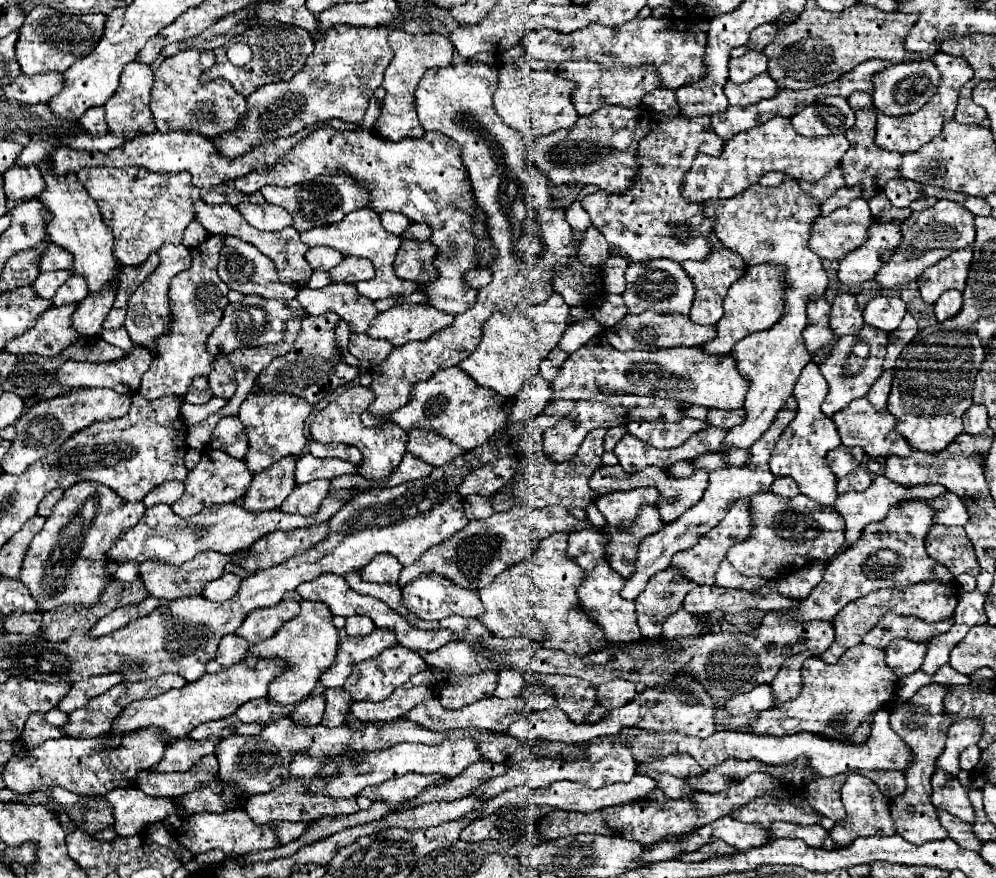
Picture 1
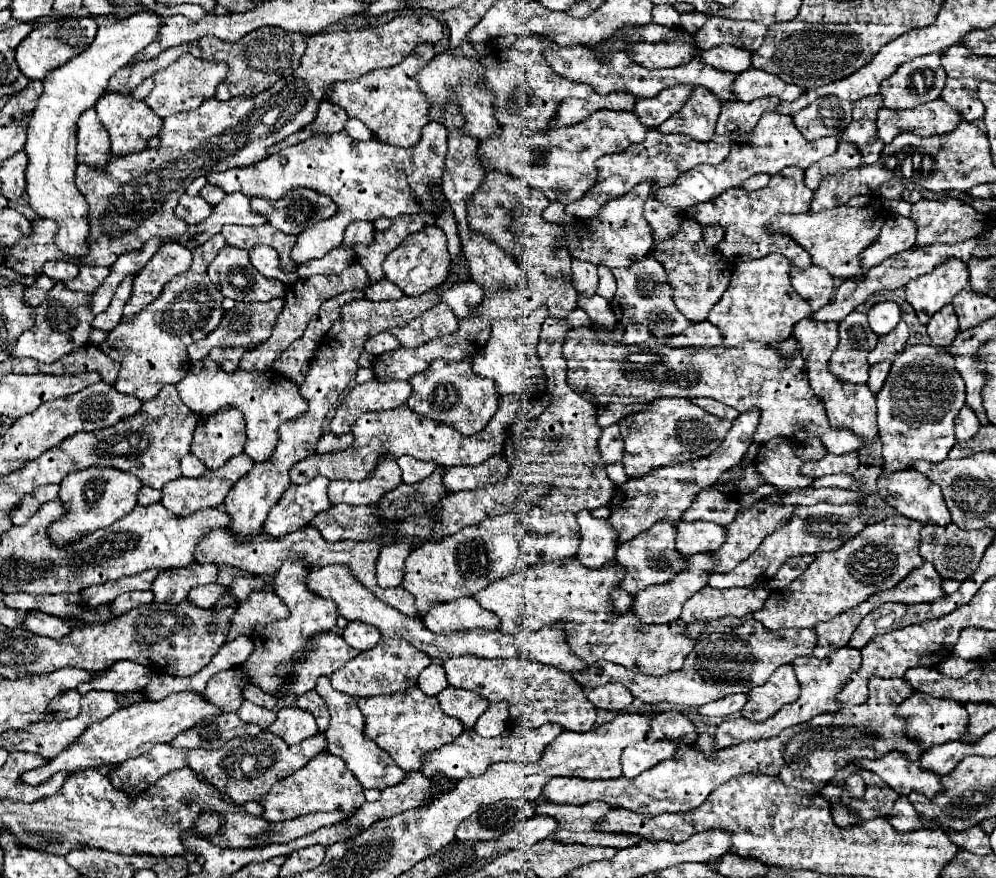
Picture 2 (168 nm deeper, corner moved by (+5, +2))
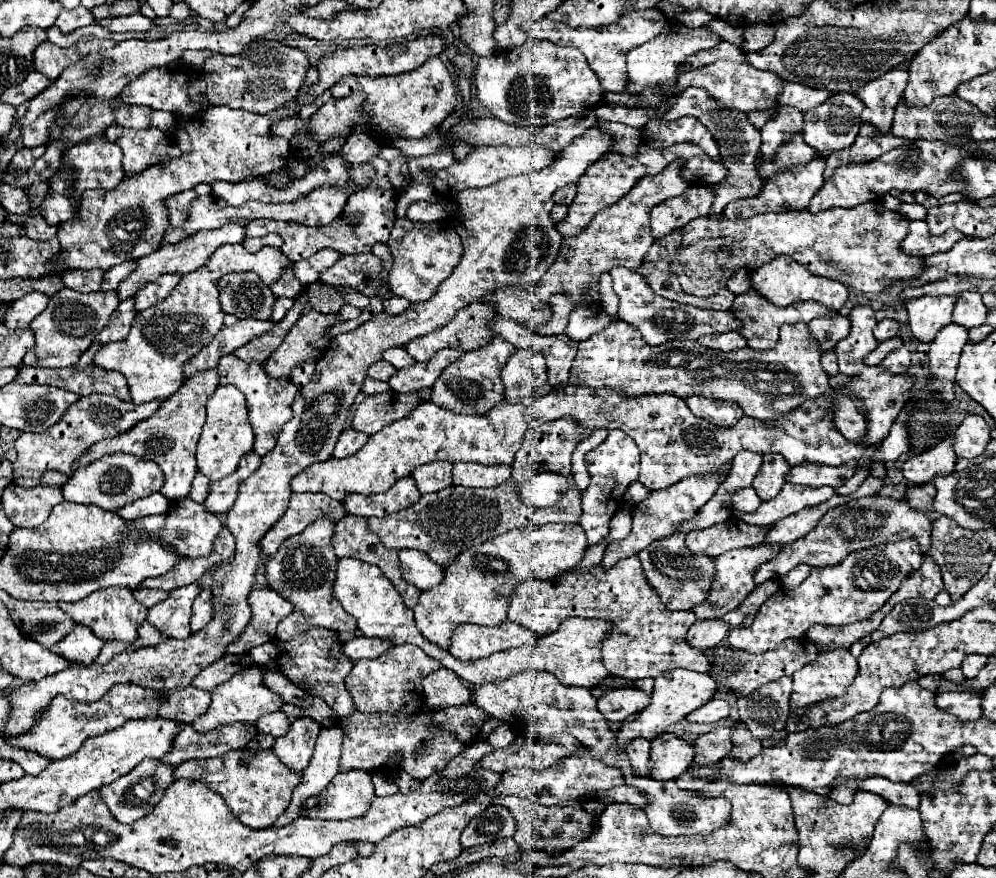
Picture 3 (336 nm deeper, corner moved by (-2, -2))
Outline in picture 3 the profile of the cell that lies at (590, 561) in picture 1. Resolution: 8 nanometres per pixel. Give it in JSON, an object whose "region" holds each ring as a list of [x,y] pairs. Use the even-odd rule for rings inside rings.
{"region":[[[610,430],[608,438],[594,450],[586,454],[586,466],[590,474],[590,484],[582,492],[582,516],[580,524],[586,532],[588,544],[596,546],[608,538],[610,532],[610,518],[618,510],[618,496],[620,488],[624,488],[634,480],[638,480],[638,466],[640,466],[640,452],[638,446],[632,442],[630,436],[626,436],[622,430]]]}

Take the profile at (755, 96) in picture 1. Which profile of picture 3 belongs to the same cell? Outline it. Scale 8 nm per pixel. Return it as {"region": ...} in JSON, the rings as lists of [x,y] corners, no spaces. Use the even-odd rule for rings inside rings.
{"region":[[[784,82],[784,90],[778,94],[778,104],[782,106],[794,106],[802,112],[822,104],[826,98],[830,96],[830,92],[826,90],[814,90],[802,84],[792,84],[792,82]]]}

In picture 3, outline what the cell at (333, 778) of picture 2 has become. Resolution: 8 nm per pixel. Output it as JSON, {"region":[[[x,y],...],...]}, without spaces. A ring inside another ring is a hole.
{"region":[[[346,770],[338,772],[334,780],[316,796],[306,800],[300,814],[322,820],[348,820],[366,814],[374,800],[374,784],[370,772]]]}

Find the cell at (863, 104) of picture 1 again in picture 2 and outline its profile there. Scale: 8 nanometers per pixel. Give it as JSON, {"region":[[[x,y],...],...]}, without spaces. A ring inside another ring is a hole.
{"region":[[[941,98],[921,104],[915,110],[887,110],[877,114],[877,136],[889,144],[901,132],[913,132],[917,136],[935,136],[955,130],[963,122],[963,116]]]}

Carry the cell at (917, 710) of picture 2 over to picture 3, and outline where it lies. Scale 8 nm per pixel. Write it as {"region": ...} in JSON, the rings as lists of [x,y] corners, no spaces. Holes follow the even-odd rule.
{"region":[[[946,692],[936,696],[936,706],[958,716],[962,722],[972,722],[980,718],[980,696],[974,696],[970,692]]]}

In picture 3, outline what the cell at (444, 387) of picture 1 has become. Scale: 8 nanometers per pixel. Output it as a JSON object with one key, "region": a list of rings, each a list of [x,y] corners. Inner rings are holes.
{"region":[[[494,338],[486,346],[466,352],[438,376],[438,380],[430,388],[432,390],[430,402],[456,414],[478,414],[478,416],[488,414],[496,406],[496,402],[504,400],[504,384],[500,378],[500,370],[512,352],[514,346],[502,338]]]}

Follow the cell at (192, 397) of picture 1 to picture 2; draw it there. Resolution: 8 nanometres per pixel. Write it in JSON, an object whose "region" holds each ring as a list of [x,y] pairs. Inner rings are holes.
{"region":[[[209,356],[203,358],[203,370],[199,374],[187,372],[187,378],[183,378],[177,384],[177,392],[179,392],[181,400],[193,412],[197,412],[201,416],[213,414],[217,408],[217,402],[235,404],[245,414],[245,422],[247,422],[245,454],[251,456],[255,462],[267,460],[271,456],[271,452],[275,450],[277,440],[279,440],[279,434],[277,434],[279,424],[303,414],[303,410],[307,410],[307,402],[299,396],[299,388],[291,380],[283,378],[281,374],[275,374],[275,370],[267,370],[267,372],[235,370],[235,372],[227,374]]]}

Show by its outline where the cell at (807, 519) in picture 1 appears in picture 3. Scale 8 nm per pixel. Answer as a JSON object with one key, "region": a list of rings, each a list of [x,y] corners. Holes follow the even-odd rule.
{"region":[[[880,496],[852,500],[844,506],[830,508],[828,514],[822,516],[818,526],[814,530],[810,530],[804,538],[798,538],[798,540],[782,546],[780,552],[770,562],[762,564],[752,574],[754,584],[760,586],[768,580],[778,580],[788,570],[792,570],[794,566],[798,566],[802,562],[806,562],[810,566],[832,566],[832,564],[842,562],[842,558],[846,558],[846,554],[850,554],[854,550],[880,546],[880,544],[910,538],[910,536],[916,536],[918,544],[922,546],[922,552],[926,552],[930,548],[930,526],[932,526],[932,522],[930,522],[928,514],[910,508],[902,500],[894,502],[890,498],[880,498]]]}

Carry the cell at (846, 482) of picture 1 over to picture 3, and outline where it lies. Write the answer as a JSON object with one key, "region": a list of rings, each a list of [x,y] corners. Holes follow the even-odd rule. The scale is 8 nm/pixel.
{"region":[[[788,484],[786,490],[782,490],[776,498],[762,502],[762,506],[752,512],[752,514],[744,514],[740,510],[734,510],[734,514],[744,520],[746,524],[754,524],[754,526],[772,526],[774,522],[800,512],[806,506],[818,506],[820,502],[830,500],[836,494],[836,488],[832,486],[820,486],[820,488],[812,488],[812,486],[798,486],[798,484]]]}

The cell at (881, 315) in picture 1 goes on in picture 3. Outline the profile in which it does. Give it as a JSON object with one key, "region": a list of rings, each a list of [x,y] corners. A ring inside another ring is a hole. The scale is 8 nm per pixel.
{"region":[[[884,318],[884,320],[880,320],[880,322],[878,322],[878,326],[874,328],[874,338],[876,338],[878,342],[884,342],[884,340],[888,340],[888,338],[896,336],[898,328],[900,328],[900,324],[898,324],[896,320]]]}

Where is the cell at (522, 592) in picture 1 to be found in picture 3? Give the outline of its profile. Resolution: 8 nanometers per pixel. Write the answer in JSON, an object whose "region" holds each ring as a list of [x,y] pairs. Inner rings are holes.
{"region":[[[636,556],[624,558],[612,568],[594,564],[584,570],[566,572],[554,580],[526,580],[514,588],[508,606],[508,620],[528,628],[532,634],[546,636],[568,616],[610,620],[612,632],[604,638],[604,666],[614,676],[624,678],[656,678],[668,670],[684,668],[706,672],[708,658],[702,650],[686,642],[686,632],[696,616],[688,612],[670,612],[662,600],[650,590],[642,566]]]}

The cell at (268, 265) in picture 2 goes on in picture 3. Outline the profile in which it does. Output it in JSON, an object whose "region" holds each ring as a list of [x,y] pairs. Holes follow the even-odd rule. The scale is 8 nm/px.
{"region":[[[242,244],[220,246],[202,268],[184,274],[168,298],[138,312],[126,340],[104,344],[94,356],[94,364],[124,374],[134,404],[170,398],[184,382],[186,362],[198,354],[224,326],[224,312],[218,302],[218,278],[230,270],[255,272],[266,286],[272,286],[282,278],[288,262],[290,260],[272,246],[264,246],[256,254],[246,252]]]}

